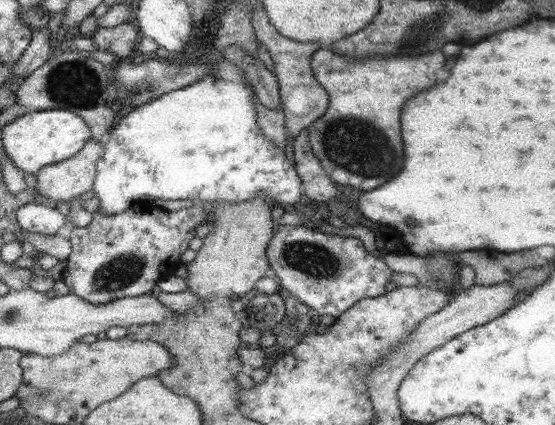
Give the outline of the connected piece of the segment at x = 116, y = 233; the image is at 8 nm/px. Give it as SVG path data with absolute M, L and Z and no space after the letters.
M139 202L115 216L103 216L98 210L93 215L87 227L74 228L70 235L72 252L62 279L70 293L93 305L156 292L156 283L179 268L182 253L195 237L195 228L209 221L201 204L167 212L153 203Z

